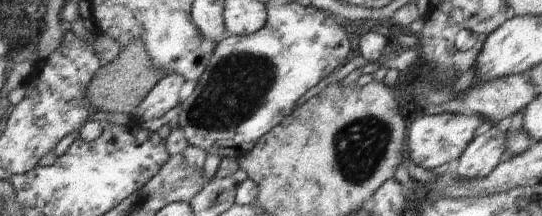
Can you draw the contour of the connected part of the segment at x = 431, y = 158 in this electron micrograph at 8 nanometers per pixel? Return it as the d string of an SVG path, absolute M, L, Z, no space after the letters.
M440 113L423 115L415 118L407 131L407 142L410 160L427 170L438 168L442 164L455 165L464 154L468 145L475 139L476 130L482 126L486 117L482 115L466 115L463 113Z

